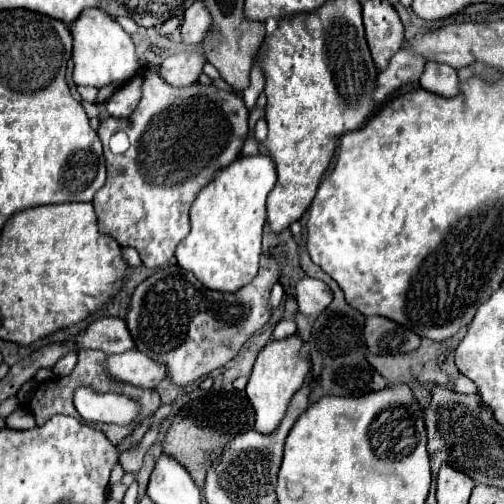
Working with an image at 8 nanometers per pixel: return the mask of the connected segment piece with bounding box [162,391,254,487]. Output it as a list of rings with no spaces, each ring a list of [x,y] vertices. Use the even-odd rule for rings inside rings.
[[[238,391],[208,393],[202,399],[190,401],[174,415],[168,433],[162,441],[162,453],[174,457],[176,461],[182,461],[182,467],[202,487],[206,479],[206,469],[210,467],[214,457],[220,457],[224,445],[230,439],[234,439],[238,433],[248,431],[252,427],[252,419],[254,419],[254,411],[250,409],[250,401],[246,393],[242,395]]]

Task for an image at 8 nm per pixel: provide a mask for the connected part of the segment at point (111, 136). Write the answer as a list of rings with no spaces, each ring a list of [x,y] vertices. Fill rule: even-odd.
[[[146,73],[144,81],[142,81],[142,99],[136,107],[136,111],[126,117],[126,119],[114,119],[114,117],[108,117],[100,123],[98,127],[98,137],[104,145],[104,159],[106,159],[106,169],[108,169],[108,179],[106,179],[106,185],[94,195],[94,211],[96,211],[96,217],[98,217],[98,227],[104,235],[110,235],[114,237],[122,247],[134,247],[138,253],[140,253],[140,259],[142,263],[148,267],[148,269],[158,269],[162,267],[164,263],[168,263],[172,257],[174,257],[174,251],[178,247],[178,243],[188,235],[190,231],[190,217],[188,217],[188,211],[196,199],[196,195],[214,179],[214,175],[228,167],[234,159],[238,159],[240,155],[240,149],[246,141],[246,133],[248,133],[248,109],[244,107],[244,101],[240,95],[236,93],[228,93],[228,91],[220,91],[216,89],[214,85],[202,85],[202,83],[194,83],[194,85],[188,85],[188,87],[172,87],[170,83],[166,83],[160,73]]]

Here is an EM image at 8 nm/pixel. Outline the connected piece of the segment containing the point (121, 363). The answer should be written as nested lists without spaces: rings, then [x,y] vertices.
[[[134,349],[110,355],[106,359],[106,375],[122,383],[154,389],[166,377],[166,367],[156,365],[142,351]]]

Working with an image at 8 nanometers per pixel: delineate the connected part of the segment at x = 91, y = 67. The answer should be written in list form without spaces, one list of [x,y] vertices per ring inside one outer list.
[[[90,9],[90,13],[82,13],[74,25],[70,25],[74,37],[74,83],[102,89],[112,83],[126,83],[140,71],[138,55],[130,35],[106,13],[98,13],[98,9]]]

